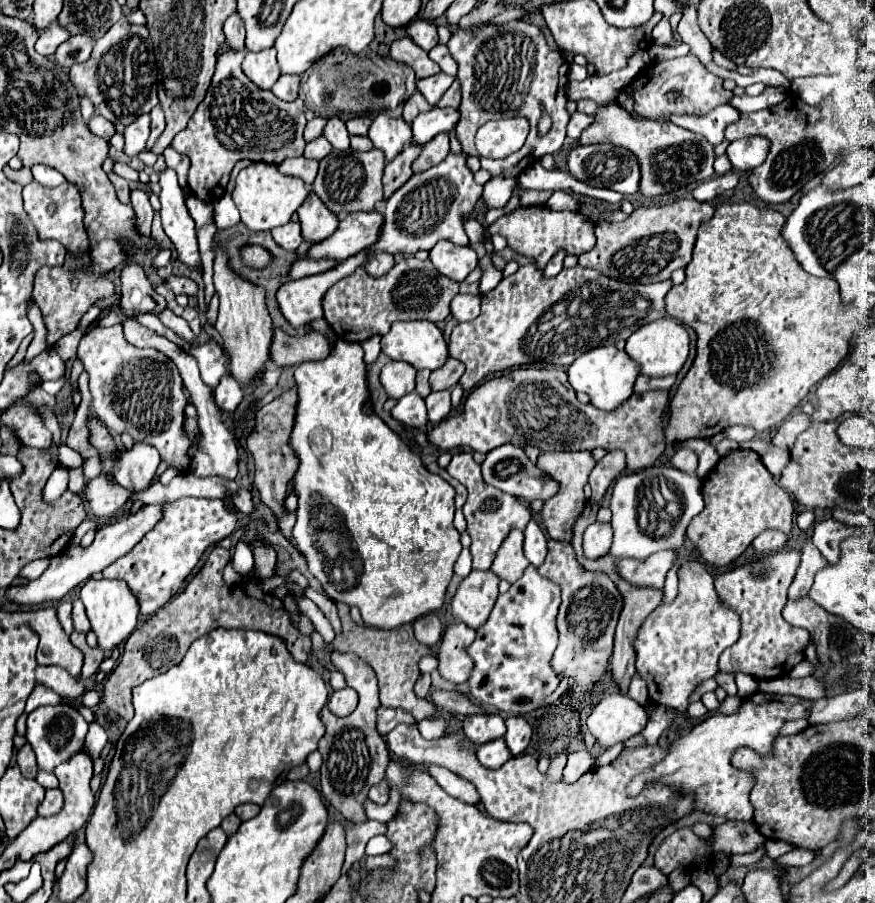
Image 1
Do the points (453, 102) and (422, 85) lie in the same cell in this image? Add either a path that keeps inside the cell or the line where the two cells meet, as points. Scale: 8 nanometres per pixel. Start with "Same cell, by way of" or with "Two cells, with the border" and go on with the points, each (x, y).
Two cells, with the border (436, 107), (437, 102), (439, 102), (443, 94), (447, 92), (456, 79)

